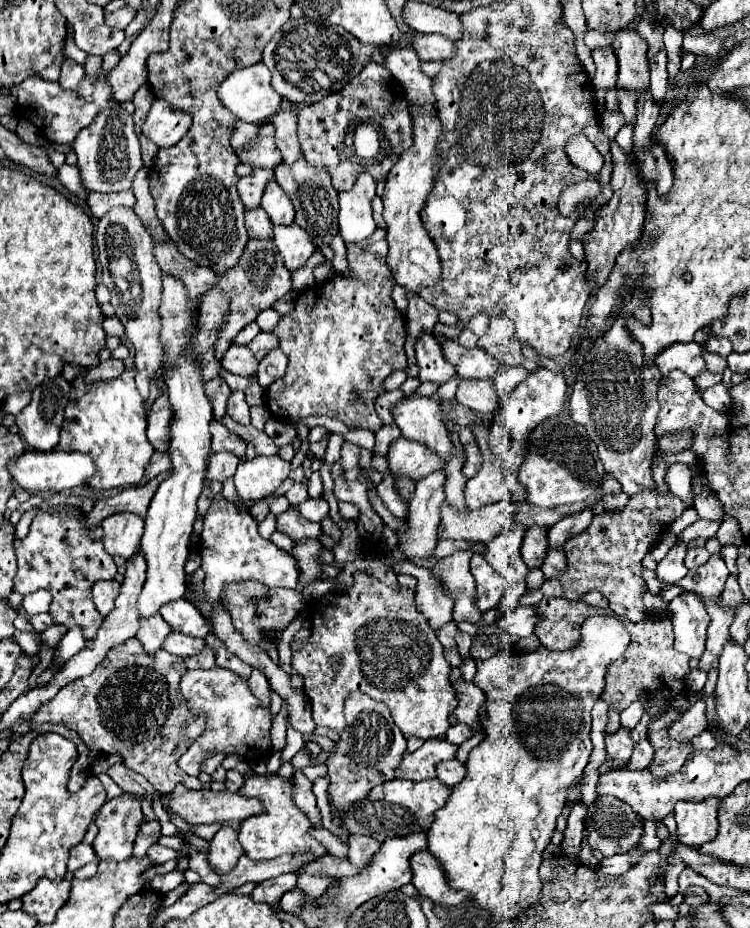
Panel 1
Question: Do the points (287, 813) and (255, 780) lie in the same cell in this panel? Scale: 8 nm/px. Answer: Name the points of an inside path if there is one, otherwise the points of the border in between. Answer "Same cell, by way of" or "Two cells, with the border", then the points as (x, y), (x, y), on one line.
Same cell, by way of (266, 787)

